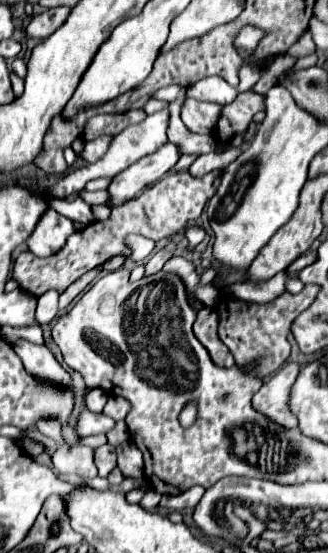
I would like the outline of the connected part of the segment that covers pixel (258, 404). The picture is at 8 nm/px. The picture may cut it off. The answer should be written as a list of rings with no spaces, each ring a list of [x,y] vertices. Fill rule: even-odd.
[[[271,377],[269,387],[265,381],[265,385],[253,397],[253,409],[263,413],[265,417],[269,417],[273,423],[277,423],[281,427],[295,429],[297,419],[291,415],[291,411],[287,407],[289,387],[293,381],[295,381],[295,377]]]

